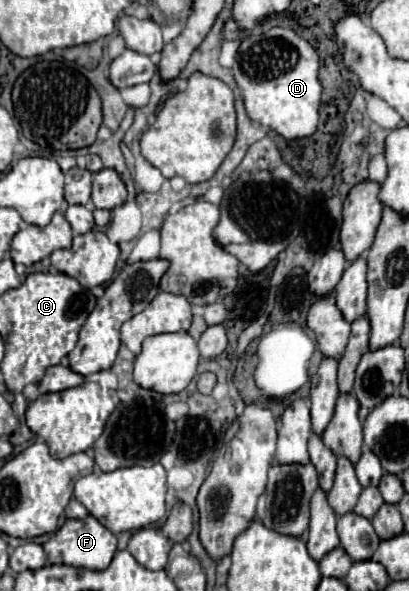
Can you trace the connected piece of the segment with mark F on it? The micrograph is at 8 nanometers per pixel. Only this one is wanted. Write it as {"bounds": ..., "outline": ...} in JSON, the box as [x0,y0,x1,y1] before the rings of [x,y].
{"bounds":[43,515,117,571],"outline":[[[89,515],[83,521],[67,519],[63,523],[63,527],[43,547],[45,547],[45,553],[47,553],[47,561],[51,565],[59,563],[59,555],[61,555],[61,561],[65,565],[83,567],[83,569],[91,569],[91,571],[101,571],[111,563],[111,559],[117,551],[117,537],[107,527],[103,527],[95,517]]]}

